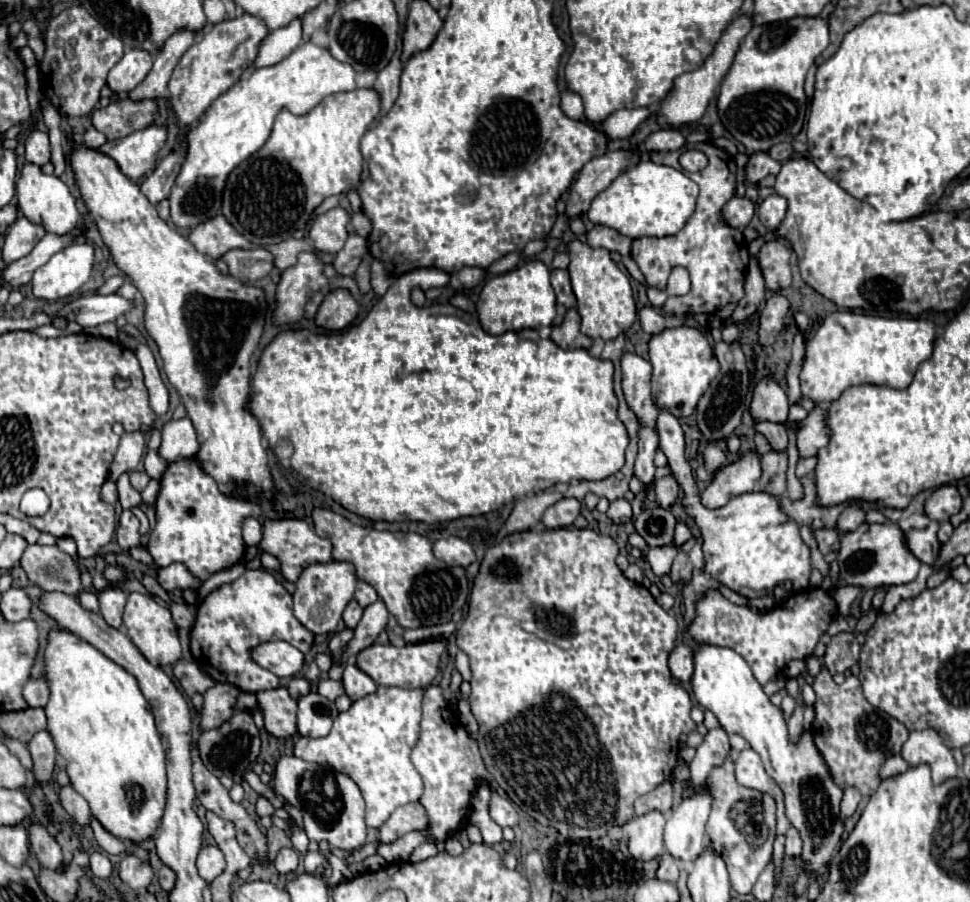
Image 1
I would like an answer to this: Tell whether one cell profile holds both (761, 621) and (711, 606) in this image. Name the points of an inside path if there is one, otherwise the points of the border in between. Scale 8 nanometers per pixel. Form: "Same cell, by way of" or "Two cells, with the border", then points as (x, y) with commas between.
Same cell, by way of (712, 603)

